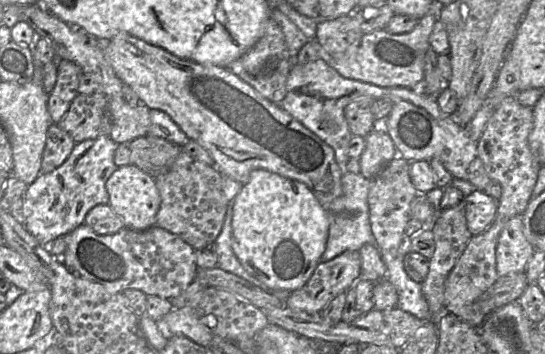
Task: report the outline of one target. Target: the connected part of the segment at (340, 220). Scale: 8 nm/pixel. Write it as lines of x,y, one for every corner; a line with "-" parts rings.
347,171
341,177
342,194
328,205
322,206
331,213
331,222
320,262
327,262
345,251
359,251
367,243
376,245
369,221
368,193
371,180
360,173

